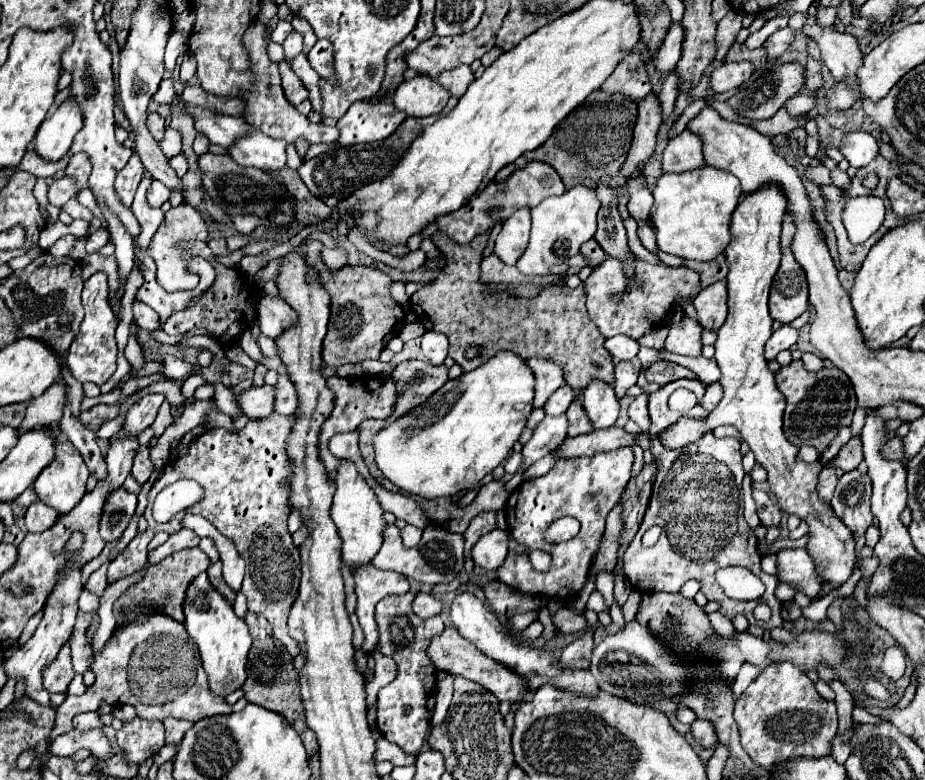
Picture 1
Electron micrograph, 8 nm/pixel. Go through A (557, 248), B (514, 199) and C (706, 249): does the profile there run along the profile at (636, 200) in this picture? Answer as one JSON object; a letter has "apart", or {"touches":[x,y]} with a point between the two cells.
{"A":"apart","B":"apart","C":{"touches":[651,205]}}

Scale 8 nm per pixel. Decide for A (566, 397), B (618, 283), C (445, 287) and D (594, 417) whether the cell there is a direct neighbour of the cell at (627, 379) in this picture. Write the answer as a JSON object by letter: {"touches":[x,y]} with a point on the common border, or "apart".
{"A":"apart","B":"apart","C":{"touches":[614,373]},"D":{"touches":[615,393]}}

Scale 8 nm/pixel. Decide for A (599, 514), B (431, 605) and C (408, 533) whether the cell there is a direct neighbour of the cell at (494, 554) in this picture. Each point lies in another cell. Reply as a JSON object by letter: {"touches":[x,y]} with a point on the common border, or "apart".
{"A":{"touches":[504,561]},"B":"apart","C":"apart"}

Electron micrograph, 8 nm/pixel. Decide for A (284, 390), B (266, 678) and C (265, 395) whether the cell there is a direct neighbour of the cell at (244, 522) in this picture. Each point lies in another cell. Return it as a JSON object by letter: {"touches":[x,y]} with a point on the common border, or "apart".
{"A":{"touches":[281,414]},"B":{"touches":[272,632]},"C":{"touches":[262,417]}}

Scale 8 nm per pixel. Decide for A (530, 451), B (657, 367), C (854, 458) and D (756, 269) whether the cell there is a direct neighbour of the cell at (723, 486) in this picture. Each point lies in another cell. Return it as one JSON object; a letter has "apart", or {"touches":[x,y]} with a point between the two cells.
{"A":"apart","B":{"touches":[679,378]},"C":"apart","D":{"touches":[677,422]}}

